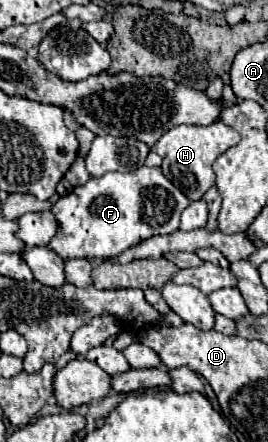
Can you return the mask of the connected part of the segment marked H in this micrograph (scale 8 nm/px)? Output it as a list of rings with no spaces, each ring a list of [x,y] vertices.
[[[213,122],[209,126],[175,126],[165,132],[151,150],[155,150],[163,158],[163,174],[183,190],[189,200],[201,200],[203,194],[215,184],[215,174],[211,164],[217,156],[221,156],[227,148],[239,142],[239,132],[223,122]]]

